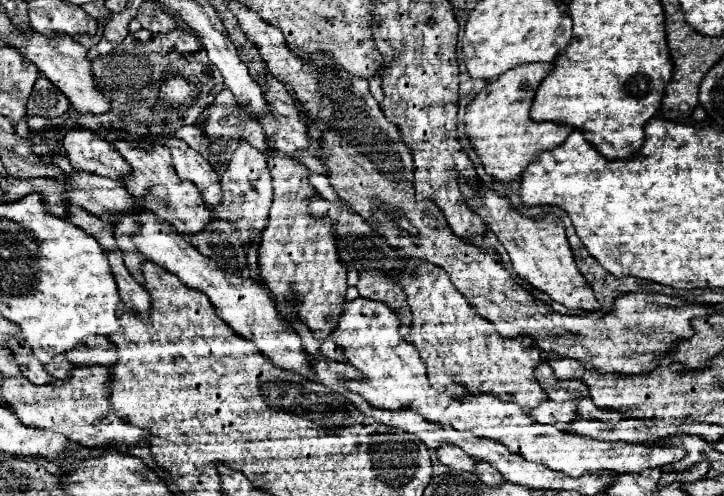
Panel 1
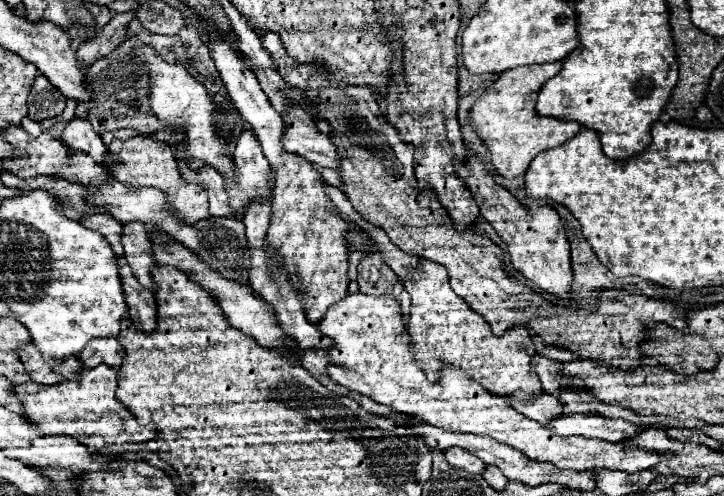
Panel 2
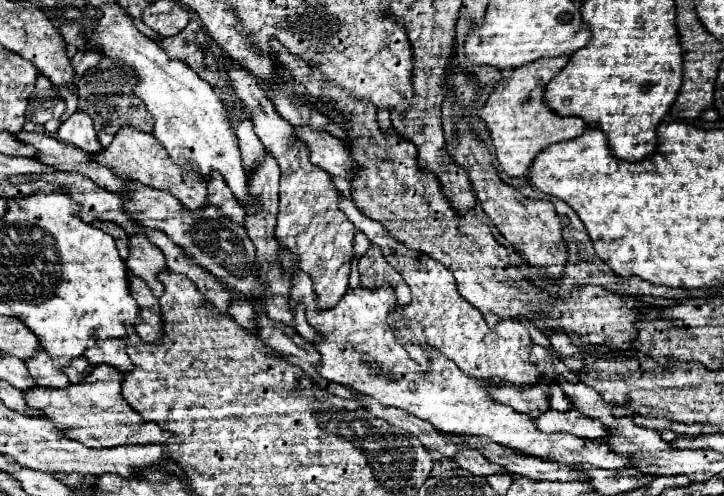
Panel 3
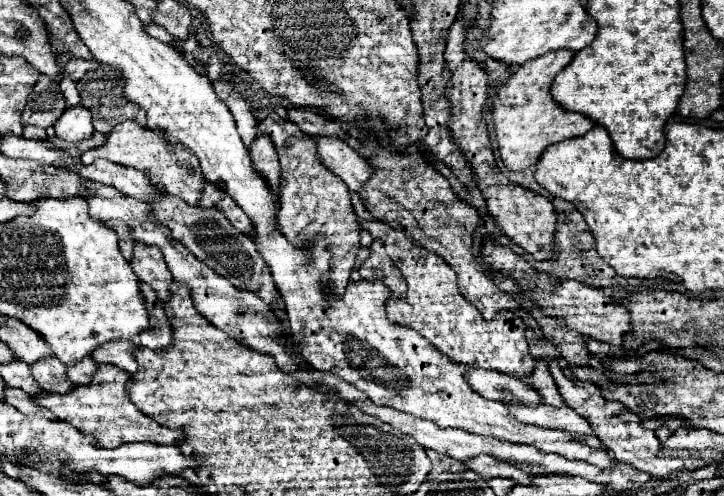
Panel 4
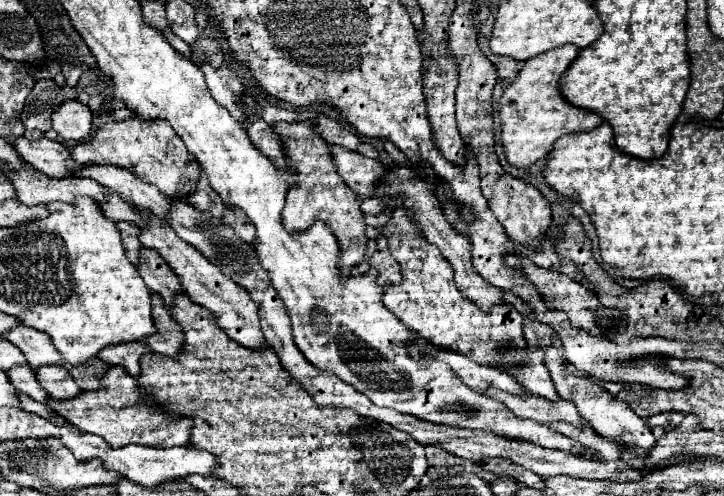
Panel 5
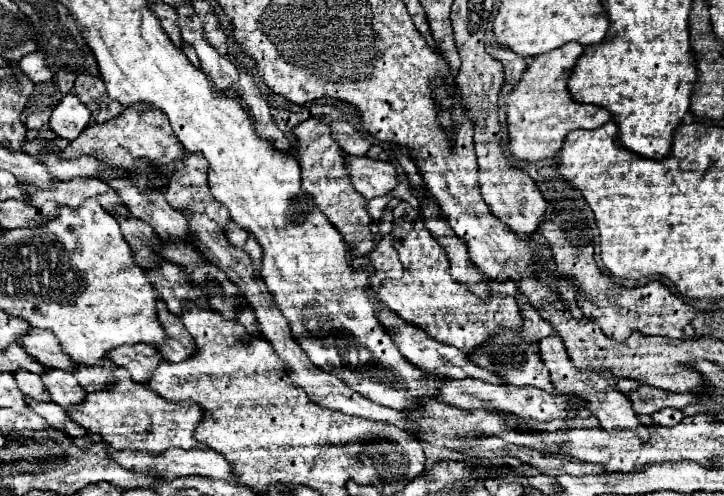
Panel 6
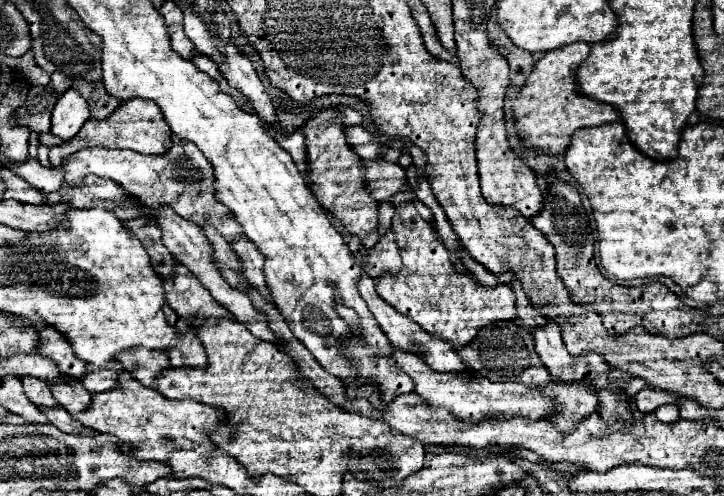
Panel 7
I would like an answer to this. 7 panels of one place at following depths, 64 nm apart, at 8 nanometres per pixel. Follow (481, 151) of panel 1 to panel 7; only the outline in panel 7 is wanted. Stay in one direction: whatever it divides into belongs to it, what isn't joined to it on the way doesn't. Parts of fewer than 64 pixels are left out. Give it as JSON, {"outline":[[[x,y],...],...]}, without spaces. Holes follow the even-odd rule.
{"outline":[[[576,42],[570,46],[562,46],[558,50],[546,52],[534,64],[526,84],[518,92],[512,106],[516,132],[526,150],[564,154],[574,130],[620,120],[620,114],[614,106],[596,102],[576,92],[576,82],[574,82],[576,70],[584,62],[584,56],[588,54],[590,54],[590,46],[586,42]]]}

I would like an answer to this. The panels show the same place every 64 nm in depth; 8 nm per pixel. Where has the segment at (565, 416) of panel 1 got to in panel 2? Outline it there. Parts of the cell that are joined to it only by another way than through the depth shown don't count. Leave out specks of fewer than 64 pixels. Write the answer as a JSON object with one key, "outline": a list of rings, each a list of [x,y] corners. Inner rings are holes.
{"outline":[[[542,392],[540,396],[536,396],[534,400],[514,400],[514,398],[508,398],[508,402],[514,404],[514,408],[524,414],[526,418],[532,418],[540,424],[548,422],[550,416],[562,416],[562,408],[558,404],[558,398],[554,394],[546,394]]]}

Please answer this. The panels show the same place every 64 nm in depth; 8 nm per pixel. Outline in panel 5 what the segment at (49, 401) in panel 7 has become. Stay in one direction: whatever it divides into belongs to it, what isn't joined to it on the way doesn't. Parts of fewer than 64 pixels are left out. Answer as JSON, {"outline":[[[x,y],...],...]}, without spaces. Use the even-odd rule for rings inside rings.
{"outline":[[[22,364],[22,366],[16,366],[16,368],[8,368],[4,370],[8,380],[12,382],[12,386],[24,394],[28,394],[32,400],[38,400],[38,402],[46,402],[48,394],[44,392],[44,388],[40,388],[40,382],[34,378],[34,372],[28,364]]]}

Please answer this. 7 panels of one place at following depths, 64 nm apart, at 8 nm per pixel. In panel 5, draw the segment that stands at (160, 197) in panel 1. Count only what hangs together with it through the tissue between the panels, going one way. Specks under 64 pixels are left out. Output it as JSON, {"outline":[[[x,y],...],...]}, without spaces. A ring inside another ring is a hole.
{"outline":[[[130,116],[122,122],[108,122],[96,130],[96,136],[88,144],[78,144],[72,150],[72,158],[78,164],[116,164],[132,170],[138,178],[156,184],[166,196],[188,198],[196,192],[200,166],[196,158],[184,148],[184,142],[172,132],[166,120],[144,120]]]}

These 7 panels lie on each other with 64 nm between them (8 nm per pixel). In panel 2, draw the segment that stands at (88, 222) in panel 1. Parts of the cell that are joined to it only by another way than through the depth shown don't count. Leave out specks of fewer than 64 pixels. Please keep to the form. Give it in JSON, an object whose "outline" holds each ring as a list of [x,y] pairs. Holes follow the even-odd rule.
{"outline":[[[84,214],[84,218],[80,222],[84,222],[90,230],[100,232],[108,240],[108,244],[112,246],[116,256],[124,254],[122,244],[120,244],[120,234],[122,234],[122,224],[120,222],[116,222],[114,218],[106,218],[102,214]]]}

